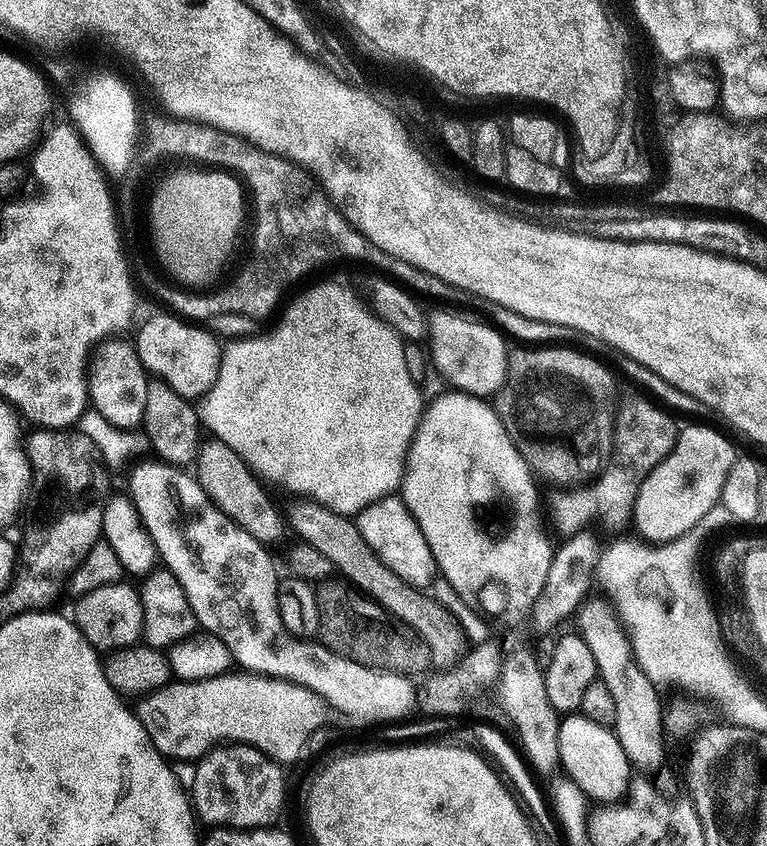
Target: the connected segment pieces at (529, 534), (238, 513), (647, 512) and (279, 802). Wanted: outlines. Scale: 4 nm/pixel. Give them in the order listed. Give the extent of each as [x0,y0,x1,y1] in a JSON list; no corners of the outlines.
[[402,390,554,624],[194,438,286,546],[630,422,738,544],[190,745,286,830]]

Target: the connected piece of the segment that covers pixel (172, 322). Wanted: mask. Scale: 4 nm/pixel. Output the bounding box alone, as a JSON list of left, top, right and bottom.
[134,314,222,401]

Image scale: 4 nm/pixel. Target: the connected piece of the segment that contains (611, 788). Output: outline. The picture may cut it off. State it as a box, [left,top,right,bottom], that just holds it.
[558,714,628,802]

